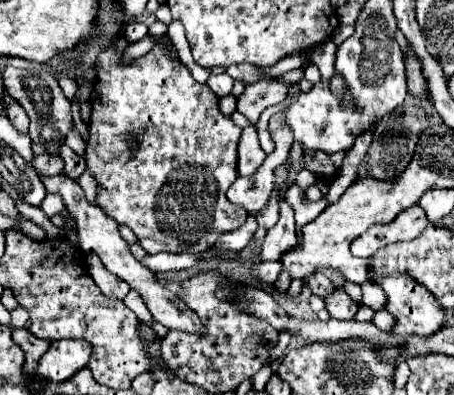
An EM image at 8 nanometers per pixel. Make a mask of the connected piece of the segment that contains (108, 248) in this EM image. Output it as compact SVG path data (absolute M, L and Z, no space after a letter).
M42 175L40 179L42 179L42 183L44 183L44 187L46 187L48 193L56 193L56 195L62 197L68 215L76 221L76 231L78 231L78 237L80 237L80 247L86 253L96 253L102 259L104 267L110 273L118 275L132 289L136 289L142 295L146 307L150 309L150 313L154 315L154 319L158 323L162 323L168 329L182 329L182 331L188 331L188 333L194 333L194 331L202 329L202 323L198 321L198 317L194 317L194 311L186 309L186 305L180 305L180 301L174 297L174 293L168 291L168 289L164 289L154 279L154 275L150 273L150 269L146 269L146 265L142 261L138 261L138 259L134 259L130 255L126 241L118 233L118 223L114 219L106 217L106 213L102 213L102 209L98 209L94 203L90 203L86 199L86 195L84 195L84 189L76 181L64 177L64 175L58 175L58 177L44 177Z

